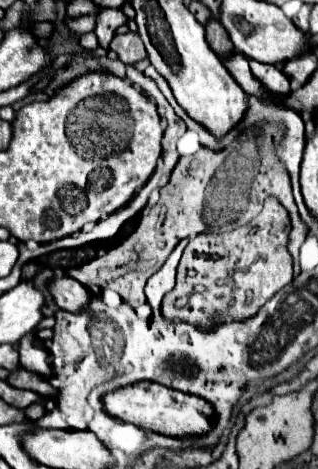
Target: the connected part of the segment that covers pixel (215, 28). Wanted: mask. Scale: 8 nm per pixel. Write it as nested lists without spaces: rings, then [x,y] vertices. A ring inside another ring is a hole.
[[[213,16],[207,20],[205,30],[207,30],[207,42],[209,42],[209,46],[215,50],[215,54],[219,54],[219,56],[223,58],[223,56],[227,56],[227,54],[233,52],[229,34],[225,32],[225,28],[223,28]]]

